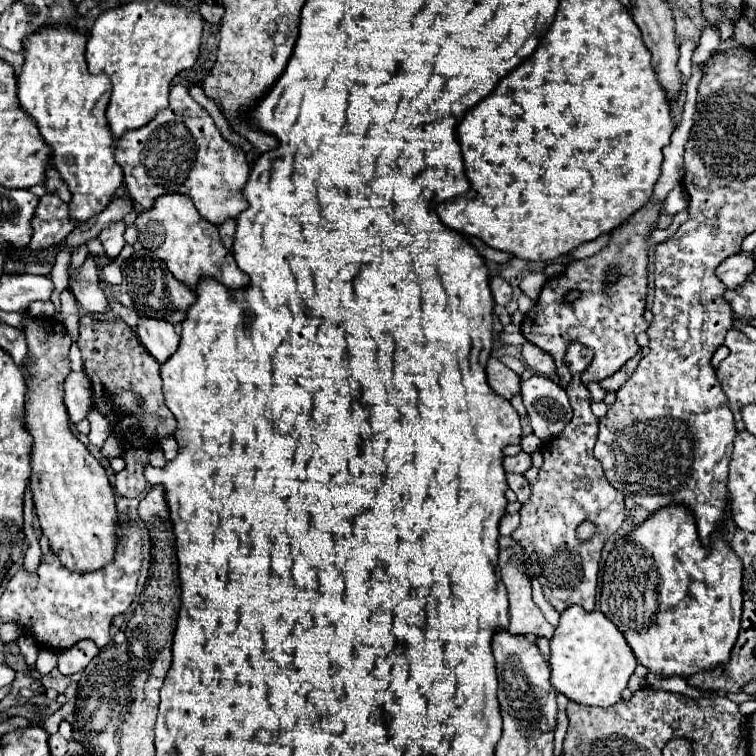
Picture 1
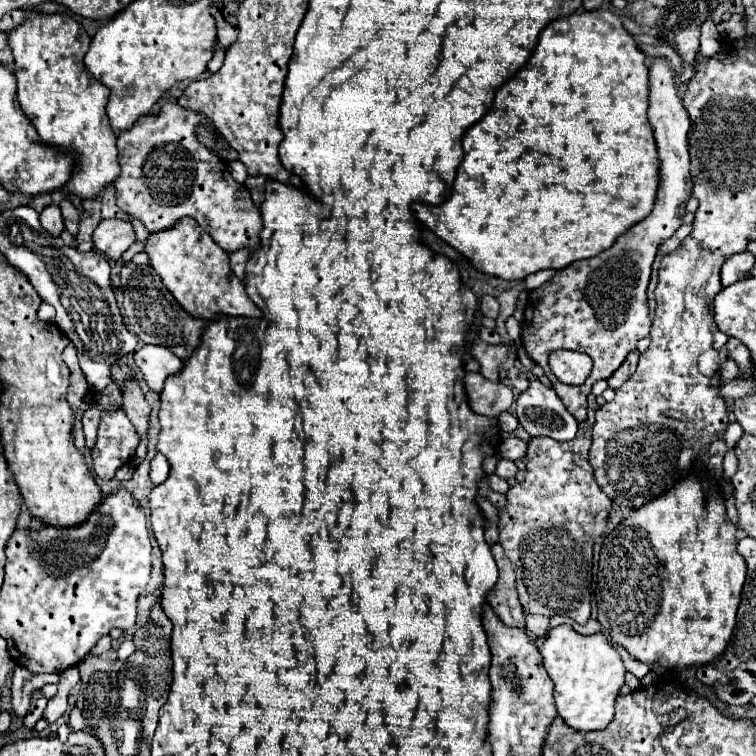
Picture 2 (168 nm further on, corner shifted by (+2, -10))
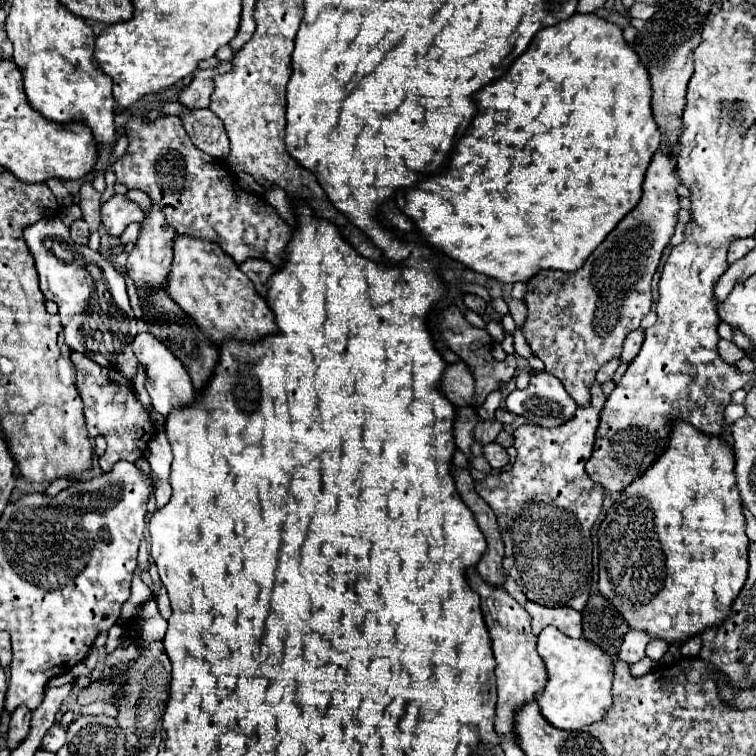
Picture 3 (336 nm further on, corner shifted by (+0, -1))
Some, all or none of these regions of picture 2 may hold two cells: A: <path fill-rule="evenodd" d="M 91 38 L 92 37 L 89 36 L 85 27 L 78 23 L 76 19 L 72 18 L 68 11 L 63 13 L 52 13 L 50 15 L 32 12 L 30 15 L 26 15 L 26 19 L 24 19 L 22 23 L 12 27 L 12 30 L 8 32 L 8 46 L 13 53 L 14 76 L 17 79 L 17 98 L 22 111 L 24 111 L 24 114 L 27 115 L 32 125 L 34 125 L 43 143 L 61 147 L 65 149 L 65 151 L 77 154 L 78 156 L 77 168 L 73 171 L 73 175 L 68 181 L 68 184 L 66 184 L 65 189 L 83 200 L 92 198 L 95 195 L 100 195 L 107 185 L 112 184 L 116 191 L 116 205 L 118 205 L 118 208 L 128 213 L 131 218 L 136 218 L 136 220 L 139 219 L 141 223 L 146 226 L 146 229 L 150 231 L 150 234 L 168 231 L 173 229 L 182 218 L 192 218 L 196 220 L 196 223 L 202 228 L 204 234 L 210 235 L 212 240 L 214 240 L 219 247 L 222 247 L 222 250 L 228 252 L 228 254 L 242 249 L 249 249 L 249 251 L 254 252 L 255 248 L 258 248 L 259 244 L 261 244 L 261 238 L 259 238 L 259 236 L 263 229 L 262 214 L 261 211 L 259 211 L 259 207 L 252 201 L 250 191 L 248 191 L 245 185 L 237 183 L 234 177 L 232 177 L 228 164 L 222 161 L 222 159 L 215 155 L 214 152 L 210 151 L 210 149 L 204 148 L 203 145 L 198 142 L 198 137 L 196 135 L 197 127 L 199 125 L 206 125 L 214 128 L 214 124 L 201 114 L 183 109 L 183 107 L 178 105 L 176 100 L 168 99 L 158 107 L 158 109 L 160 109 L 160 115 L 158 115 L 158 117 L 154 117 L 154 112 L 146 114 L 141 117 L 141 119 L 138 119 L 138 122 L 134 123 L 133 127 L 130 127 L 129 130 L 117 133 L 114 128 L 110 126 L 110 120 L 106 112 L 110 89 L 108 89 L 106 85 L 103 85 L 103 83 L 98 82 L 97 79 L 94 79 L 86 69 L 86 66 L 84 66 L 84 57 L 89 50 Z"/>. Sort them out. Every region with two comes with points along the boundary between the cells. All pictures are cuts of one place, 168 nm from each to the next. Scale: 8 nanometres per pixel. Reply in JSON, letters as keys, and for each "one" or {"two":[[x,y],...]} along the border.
{"A":{"two":[[118,133],[116,136],[116,159],[119,164],[119,173],[112,183]]}}

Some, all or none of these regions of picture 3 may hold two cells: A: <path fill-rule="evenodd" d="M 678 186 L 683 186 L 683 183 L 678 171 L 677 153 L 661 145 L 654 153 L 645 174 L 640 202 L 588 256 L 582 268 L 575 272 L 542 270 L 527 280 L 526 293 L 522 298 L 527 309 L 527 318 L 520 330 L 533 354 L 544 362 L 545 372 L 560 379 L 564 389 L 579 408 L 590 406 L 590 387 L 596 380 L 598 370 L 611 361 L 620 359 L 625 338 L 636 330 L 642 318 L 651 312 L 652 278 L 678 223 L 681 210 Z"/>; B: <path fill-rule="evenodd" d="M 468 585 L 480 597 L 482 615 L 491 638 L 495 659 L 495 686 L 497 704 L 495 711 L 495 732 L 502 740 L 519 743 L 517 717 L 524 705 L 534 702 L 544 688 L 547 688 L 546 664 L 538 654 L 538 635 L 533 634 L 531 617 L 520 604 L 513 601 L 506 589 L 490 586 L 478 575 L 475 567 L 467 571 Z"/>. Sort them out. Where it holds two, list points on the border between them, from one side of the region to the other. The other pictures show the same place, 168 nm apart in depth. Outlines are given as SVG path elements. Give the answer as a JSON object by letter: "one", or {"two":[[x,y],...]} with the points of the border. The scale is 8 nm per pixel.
{"A":"one","B":"one"}

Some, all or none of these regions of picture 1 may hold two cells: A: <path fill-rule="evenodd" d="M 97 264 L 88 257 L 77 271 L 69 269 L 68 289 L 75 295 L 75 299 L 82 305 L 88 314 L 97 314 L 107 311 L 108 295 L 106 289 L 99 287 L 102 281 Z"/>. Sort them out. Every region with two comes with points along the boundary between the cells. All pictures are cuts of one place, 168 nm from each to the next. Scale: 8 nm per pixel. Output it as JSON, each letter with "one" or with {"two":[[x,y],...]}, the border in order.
{"A":"one"}

